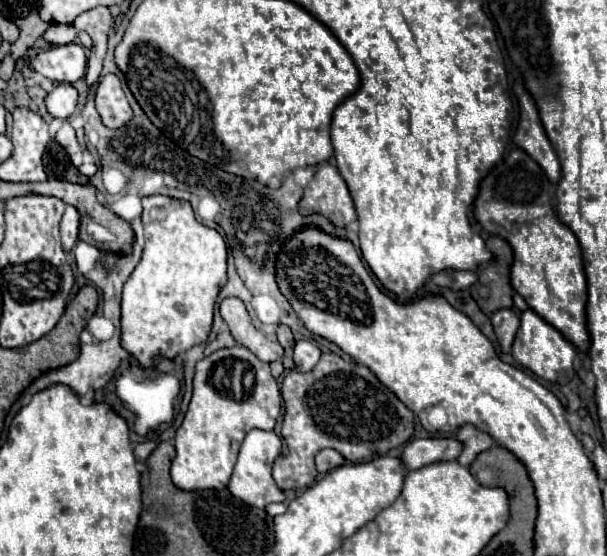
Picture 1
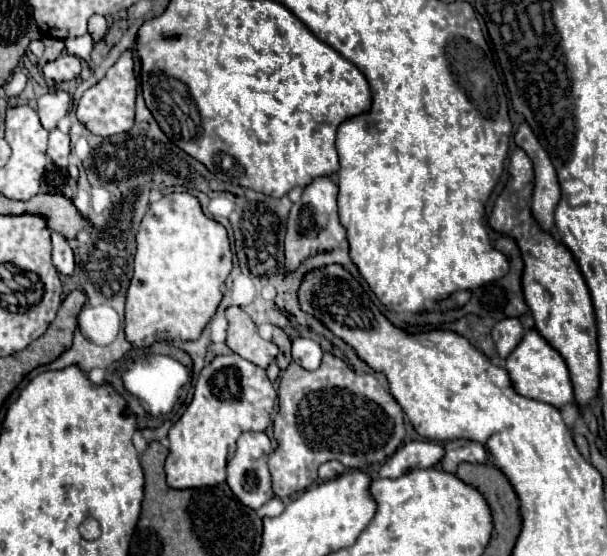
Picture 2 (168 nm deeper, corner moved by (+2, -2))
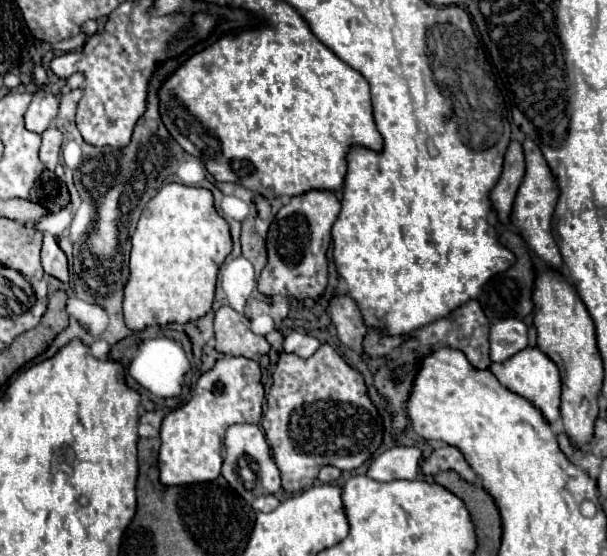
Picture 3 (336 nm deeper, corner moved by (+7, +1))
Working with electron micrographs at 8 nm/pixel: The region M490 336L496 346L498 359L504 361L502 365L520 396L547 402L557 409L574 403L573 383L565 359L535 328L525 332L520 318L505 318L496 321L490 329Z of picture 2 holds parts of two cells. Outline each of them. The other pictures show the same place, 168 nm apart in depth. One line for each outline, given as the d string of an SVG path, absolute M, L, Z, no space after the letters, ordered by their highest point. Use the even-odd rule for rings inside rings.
M518 317L496 321L495 326L490 329L490 336L494 341L500 361L504 361L509 353L519 345L524 333L524 327Z
M535 328L524 333L519 345L509 353L502 365L520 396L547 402L557 409L574 403L573 383L565 359Z

